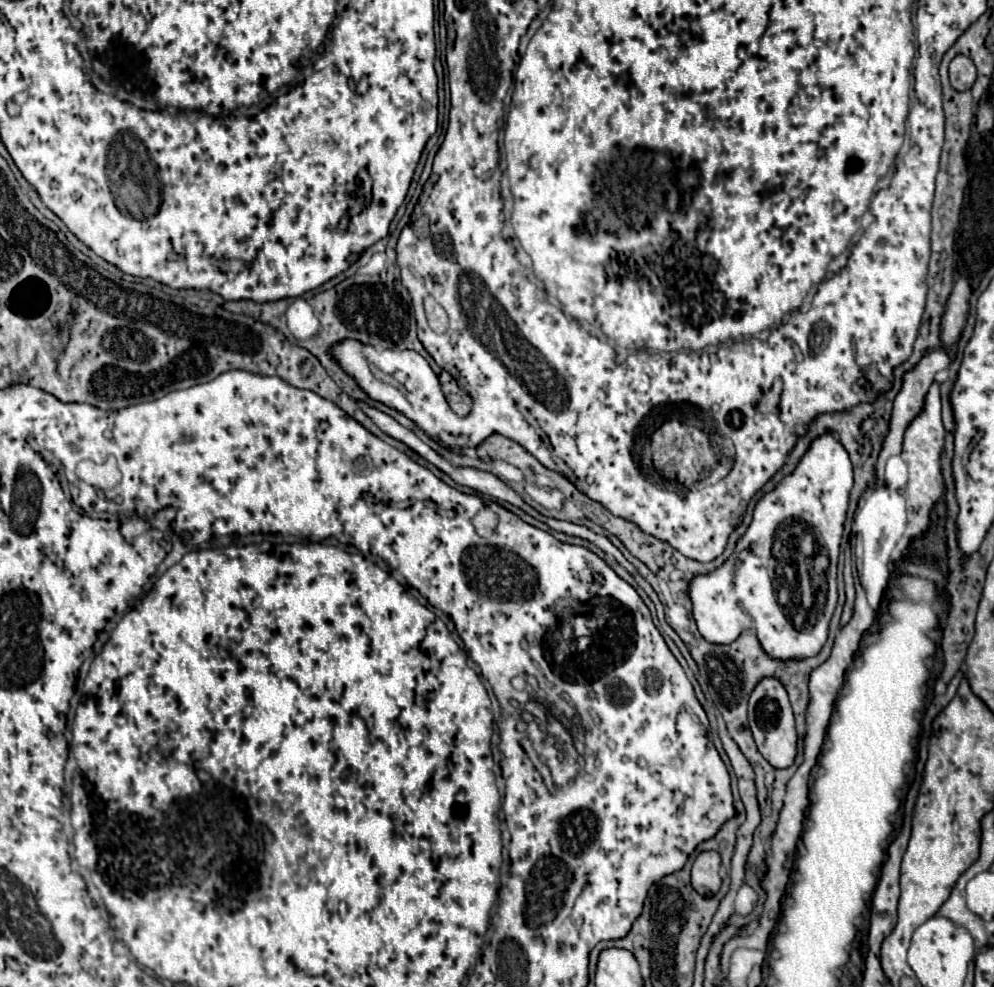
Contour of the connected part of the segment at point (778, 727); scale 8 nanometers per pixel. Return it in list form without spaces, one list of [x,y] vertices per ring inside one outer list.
[[[763,678],[749,696],[749,728],[763,758],[775,768],[787,768],[797,754],[797,734],[791,702],[785,686],[777,678]]]

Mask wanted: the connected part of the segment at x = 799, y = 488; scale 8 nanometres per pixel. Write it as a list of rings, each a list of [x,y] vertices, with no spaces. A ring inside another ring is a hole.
[[[825,432],[813,438],[811,446],[803,454],[795,470],[787,474],[771,492],[767,492],[755,504],[753,520],[747,532],[737,542],[733,556],[729,556],[717,570],[709,574],[697,574],[689,580],[693,618],[705,640],[711,640],[713,644],[729,644],[743,630],[753,630],[759,642],[763,644],[763,650],[773,658],[781,660],[805,658],[821,650],[821,646],[827,640],[829,620],[837,606],[835,578],[837,578],[841,534],[851,486],[853,486],[851,460],[839,438],[835,438],[833,432]],[[791,516],[803,516],[803,520],[795,520],[795,524],[803,528],[803,536],[799,536],[801,542],[815,540],[815,556],[805,556],[805,560],[811,560],[807,568],[811,572],[809,576],[811,586],[815,590],[815,602],[807,614],[809,616],[805,622],[807,626],[803,626],[809,628],[809,632],[803,632],[803,628],[801,632],[791,628],[791,620],[783,616],[783,608],[779,608],[776,592],[771,588],[771,578],[767,572],[771,558],[771,536],[775,534],[775,528],[783,524],[783,520],[791,520]],[[807,524],[815,524],[815,532],[809,530]],[[815,576],[819,576],[819,580],[815,580]],[[825,576],[827,576],[827,596],[825,596],[825,586],[819,586],[819,582],[825,582]]]

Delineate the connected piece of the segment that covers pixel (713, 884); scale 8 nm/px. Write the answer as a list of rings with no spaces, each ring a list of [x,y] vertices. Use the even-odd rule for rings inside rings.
[[[715,850],[701,852],[691,868],[691,886],[701,894],[701,896],[713,896],[721,888],[721,856]]]

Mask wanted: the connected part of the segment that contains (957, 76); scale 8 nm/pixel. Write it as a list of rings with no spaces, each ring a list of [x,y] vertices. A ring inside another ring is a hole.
[[[955,56],[949,64],[949,80],[951,80],[951,86],[955,90],[969,90],[975,82],[975,64],[969,56]]]

